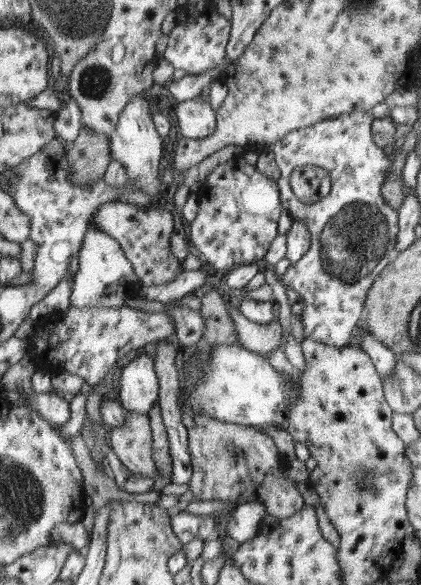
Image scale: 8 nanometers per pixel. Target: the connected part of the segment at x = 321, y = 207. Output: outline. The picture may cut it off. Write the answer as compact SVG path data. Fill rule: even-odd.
M356 110L352 113L334 116L333 118L325 119L318 123L291 131L270 147L271 152L275 155L277 166L281 171L281 176L279 177L277 183L279 185L279 193L282 196L282 208L286 208L288 210L288 214L292 216L292 219L300 218L300 220L308 226L308 233L310 234L311 241L310 249L306 252L306 254L304 254L304 256L302 256L302 258L300 258L300 260L298 260L295 264L290 265L290 268L288 268L286 274L282 277L281 283L286 287L294 289L294 292L298 293L301 296L300 299L304 301L305 307L303 308L303 317L301 320L302 324L304 324L305 338L312 339L313 341L322 343L323 345L336 347L337 349L345 349L349 346L349 342L351 341L350 335L352 335L357 322L364 316L366 311L365 300L367 299L367 294L370 287L373 285L373 281L378 278L380 272L393 260L393 258L397 256L396 240L398 240L398 230L400 230L398 212L384 201L381 194L382 184L384 184L384 180L386 180L386 177L389 177L389 173L391 173L392 161L391 157L386 155L384 149L378 147L376 142L373 140L371 132L372 122L372 113ZM310 165L327 169L331 179L331 190L328 192L328 195L313 204L302 203L298 200L298 196L294 194L290 185L290 175L292 171L294 171L297 167Z

